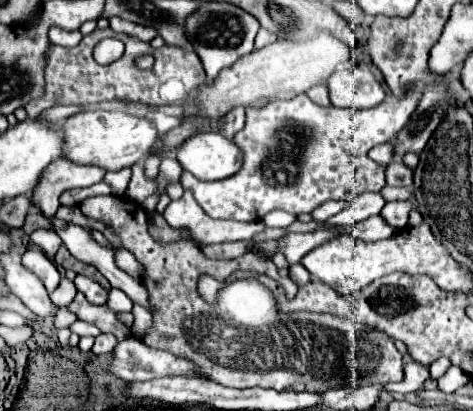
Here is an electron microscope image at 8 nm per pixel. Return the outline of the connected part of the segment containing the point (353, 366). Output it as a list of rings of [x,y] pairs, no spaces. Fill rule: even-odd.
[[[94,196],[86,198],[80,204],[80,210],[84,216],[94,218],[110,226],[116,236],[120,238],[122,246],[130,250],[138,262],[146,268],[144,272],[144,284],[150,292],[150,304],[156,308],[154,314],[154,326],[150,332],[142,338],[144,344],[150,348],[166,350],[176,356],[188,358],[198,364],[200,372],[218,382],[226,384],[232,388],[274,388],[278,392],[294,390],[294,392],[326,392],[330,388],[340,388],[340,386],[370,386],[370,384],[384,384],[384,382],[402,382],[404,380],[404,370],[402,370],[402,354],[396,350],[394,342],[378,330],[364,330],[362,324],[350,322],[346,318],[338,318],[332,314],[312,314],[312,312],[276,312],[276,302],[272,292],[260,284],[254,278],[244,278],[226,284],[220,294],[218,294],[218,306],[210,306],[208,302],[202,300],[200,294],[196,294],[196,282],[200,274],[210,274],[212,278],[218,278],[224,282],[234,270],[256,270],[258,274],[266,274],[272,280],[276,280],[288,298],[296,296],[298,286],[290,278],[282,278],[278,274],[278,268],[274,266],[272,260],[260,260],[256,254],[244,254],[242,258],[236,260],[208,260],[196,244],[178,240],[172,244],[160,244],[148,234],[148,216],[142,210],[140,204],[130,202],[122,196]],[[190,288],[190,304],[186,306],[186,292]]]

